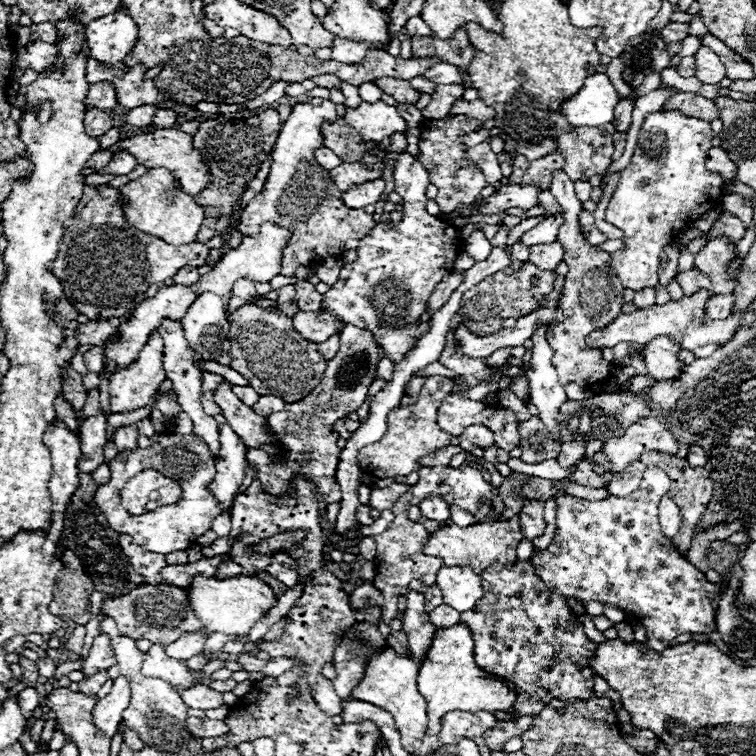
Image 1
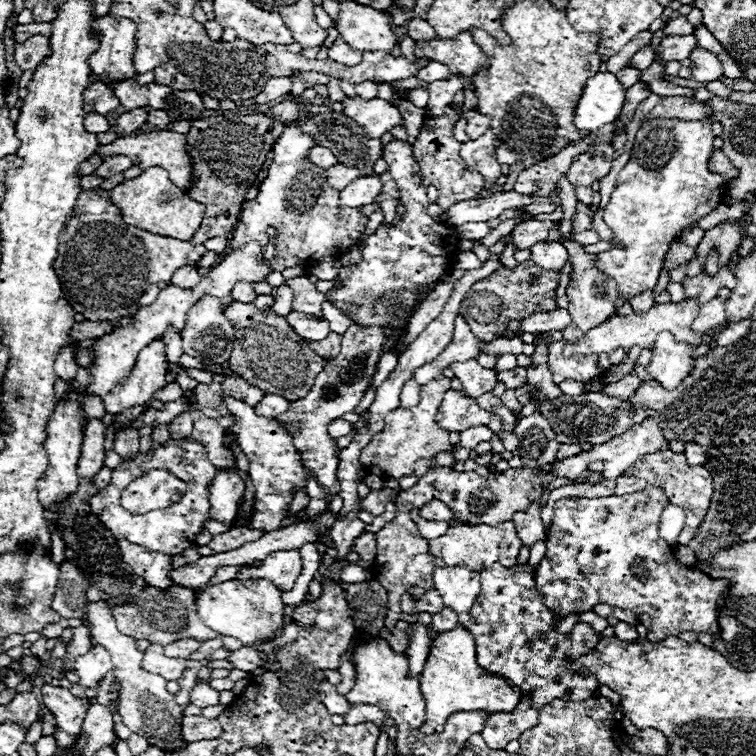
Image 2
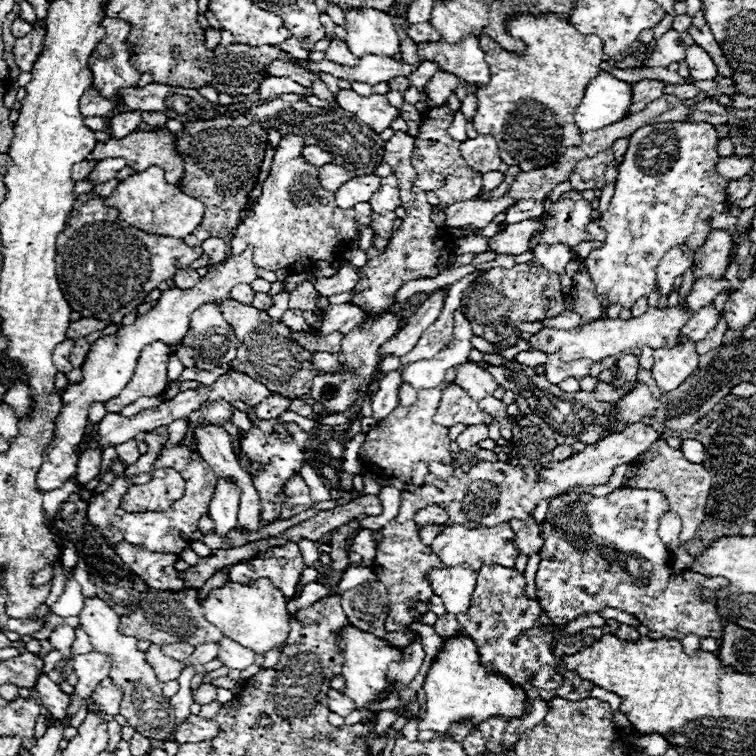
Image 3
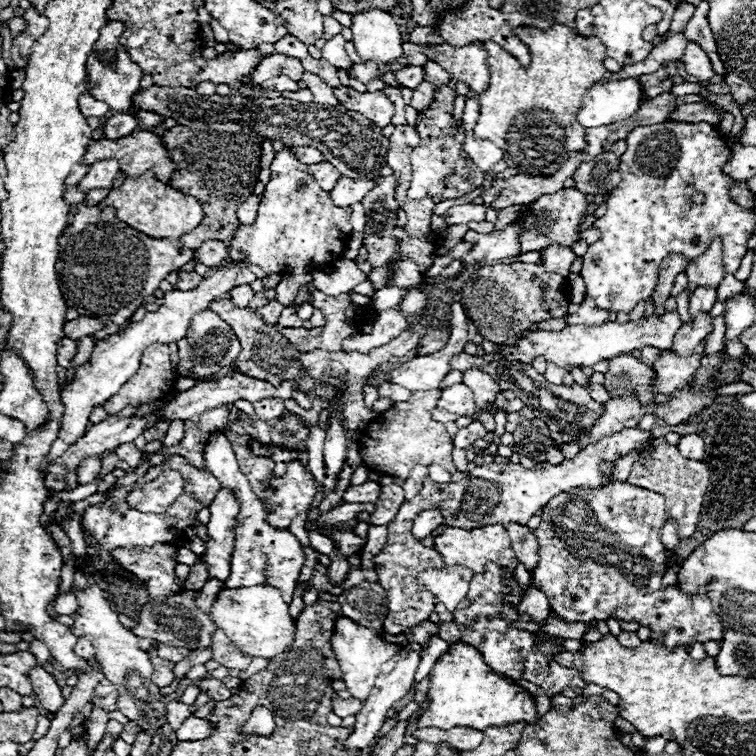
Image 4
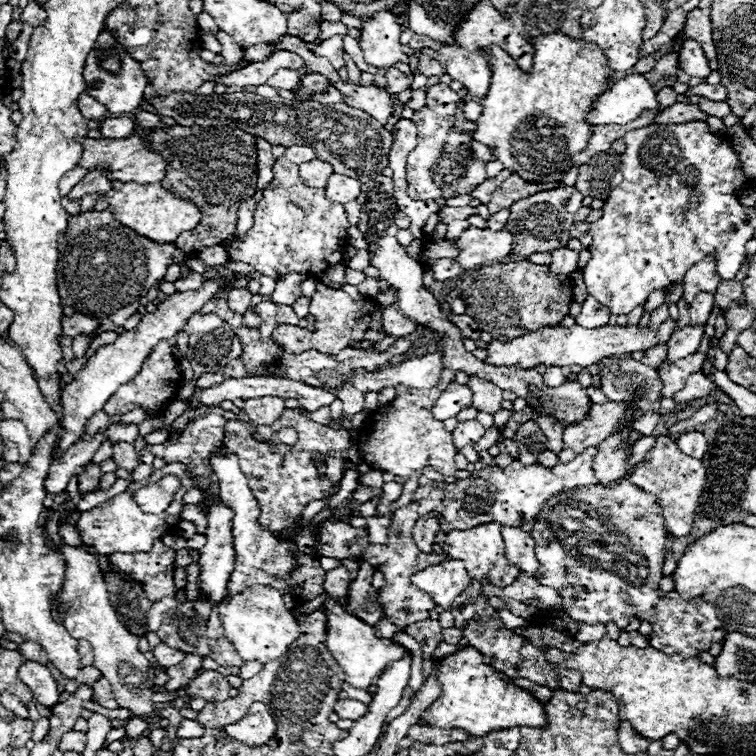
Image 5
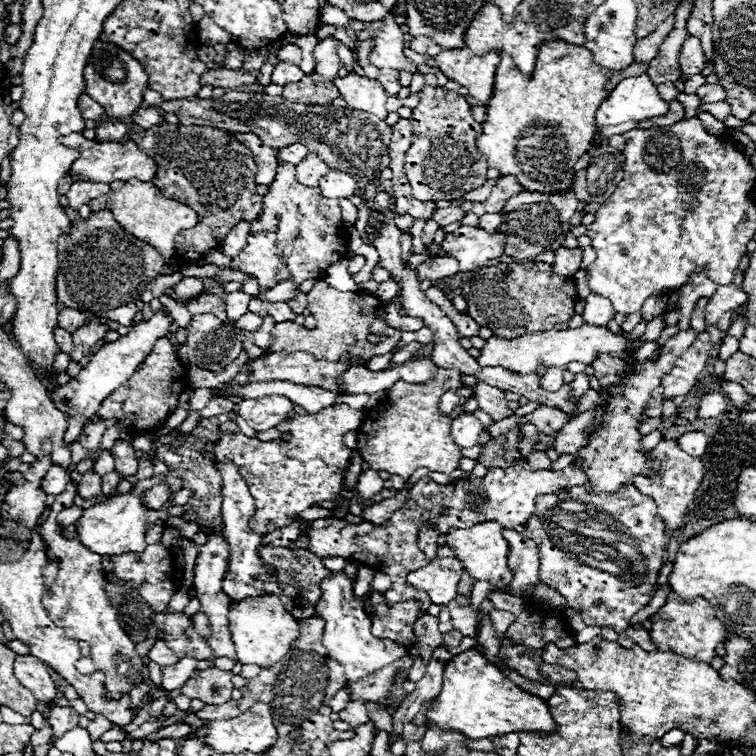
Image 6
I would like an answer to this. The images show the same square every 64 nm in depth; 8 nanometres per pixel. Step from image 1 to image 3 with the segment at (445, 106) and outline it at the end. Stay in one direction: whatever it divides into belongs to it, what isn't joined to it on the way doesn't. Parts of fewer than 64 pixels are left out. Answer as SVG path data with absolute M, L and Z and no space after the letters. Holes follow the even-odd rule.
M438 70L434 76L432 76L432 82L428 82L428 96L430 96L430 108L434 108L434 106L442 106L446 100L448 100L448 96L452 94L452 90L456 90L456 86L458 86L458 78L454 76L454 74L448 74L448 72L442 72L442 70Z

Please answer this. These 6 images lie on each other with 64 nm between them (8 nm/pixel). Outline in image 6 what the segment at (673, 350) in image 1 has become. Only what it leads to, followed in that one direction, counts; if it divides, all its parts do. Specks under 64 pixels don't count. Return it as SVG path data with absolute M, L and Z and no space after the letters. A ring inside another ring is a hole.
M698 334L696 342L684 352L684 358L676 362L670 374L662 378L662 388L664 388L664 398L674 398L674 396L684 396L692 390L694 382L700 378L702 370L706 368L706 362L710 358L712 342L710 334Z

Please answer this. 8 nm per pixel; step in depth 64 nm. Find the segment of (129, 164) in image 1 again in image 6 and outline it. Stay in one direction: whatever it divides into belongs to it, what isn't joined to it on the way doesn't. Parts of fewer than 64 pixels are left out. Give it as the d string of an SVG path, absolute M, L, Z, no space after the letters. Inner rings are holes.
M74 182L66 194L68 198L68 204L78 210L82 204L90 202L92 198L98 198L98 196L104 196L110 192L110 184L94 184L94 182Z

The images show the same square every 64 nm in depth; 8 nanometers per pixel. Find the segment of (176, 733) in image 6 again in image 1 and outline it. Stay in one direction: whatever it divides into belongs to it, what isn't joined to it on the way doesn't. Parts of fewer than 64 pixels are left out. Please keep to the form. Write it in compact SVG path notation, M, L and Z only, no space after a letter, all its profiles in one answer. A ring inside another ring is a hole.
M186 718L186 728L194 738L216 738L228 732L228 726L222 720L210 720L210 718Z

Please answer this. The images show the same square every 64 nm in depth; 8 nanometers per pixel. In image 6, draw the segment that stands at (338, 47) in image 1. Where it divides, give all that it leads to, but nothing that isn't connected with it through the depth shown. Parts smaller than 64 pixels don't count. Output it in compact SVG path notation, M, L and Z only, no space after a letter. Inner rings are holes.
M330 36L314 46L314 72L328 78L330 82L336 78L340 68L340 58L336 54L336 40Z

